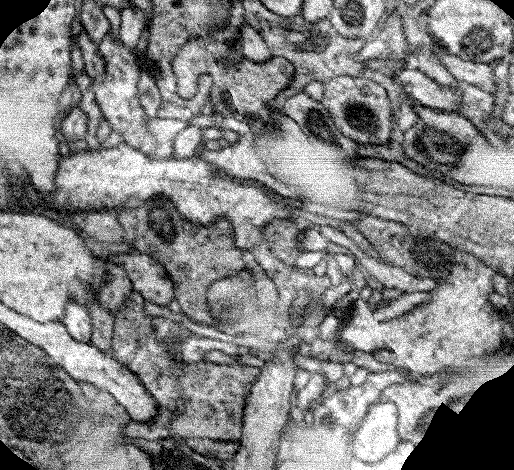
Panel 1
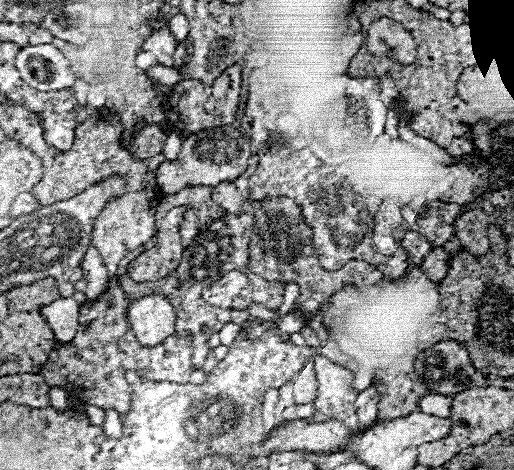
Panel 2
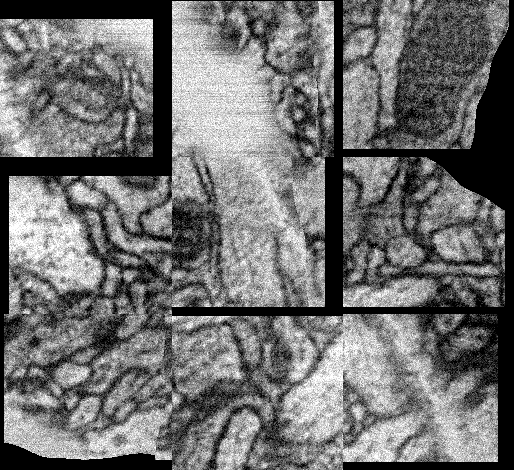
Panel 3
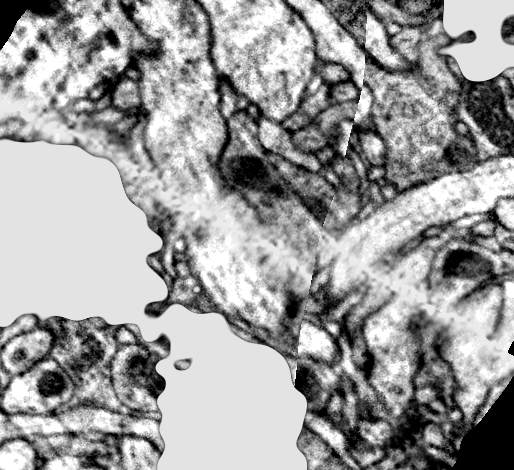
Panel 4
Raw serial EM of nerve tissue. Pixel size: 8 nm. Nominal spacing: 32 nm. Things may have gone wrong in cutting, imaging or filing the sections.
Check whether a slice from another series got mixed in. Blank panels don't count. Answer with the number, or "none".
2

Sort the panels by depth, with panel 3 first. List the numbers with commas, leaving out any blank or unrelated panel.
3, 1, 4

